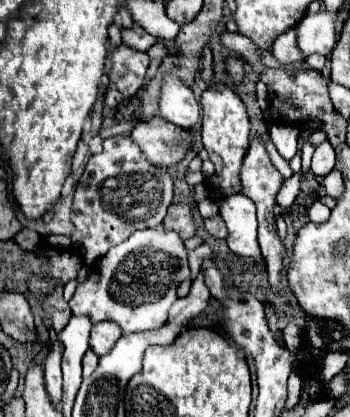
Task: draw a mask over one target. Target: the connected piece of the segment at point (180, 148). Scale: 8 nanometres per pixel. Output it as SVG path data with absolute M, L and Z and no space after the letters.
M155 115L151 121L137 123L131 131L131 139L141 147L149 163L169 167L185 157L193 143L193 133Z

